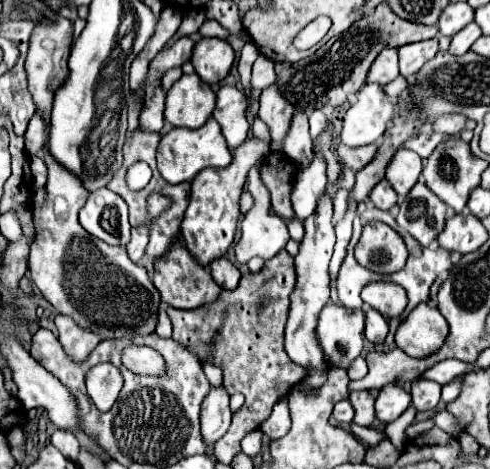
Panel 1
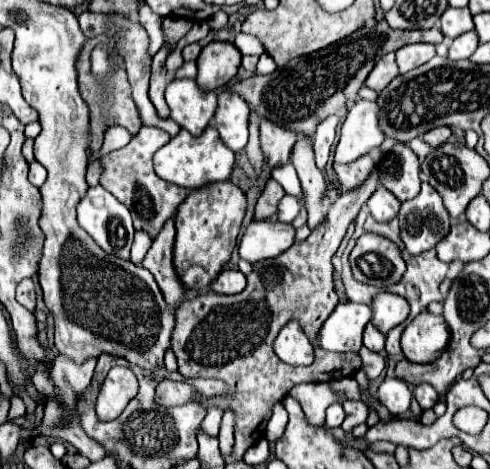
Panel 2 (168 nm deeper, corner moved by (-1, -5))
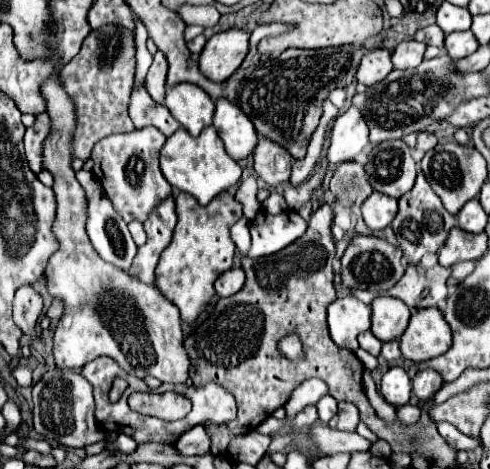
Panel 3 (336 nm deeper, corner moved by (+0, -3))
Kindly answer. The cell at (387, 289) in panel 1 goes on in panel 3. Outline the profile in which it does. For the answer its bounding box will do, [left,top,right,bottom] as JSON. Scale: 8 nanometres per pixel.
[371,296,411,342]

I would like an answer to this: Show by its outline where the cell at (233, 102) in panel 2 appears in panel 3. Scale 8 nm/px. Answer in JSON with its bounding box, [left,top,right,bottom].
[213,98,257,160]

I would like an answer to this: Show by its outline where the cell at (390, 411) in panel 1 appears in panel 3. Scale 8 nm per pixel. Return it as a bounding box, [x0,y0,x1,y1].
[381,366,411,408]

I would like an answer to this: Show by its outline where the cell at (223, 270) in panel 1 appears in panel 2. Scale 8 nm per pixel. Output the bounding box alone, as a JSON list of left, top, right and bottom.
[210,268,246,294]

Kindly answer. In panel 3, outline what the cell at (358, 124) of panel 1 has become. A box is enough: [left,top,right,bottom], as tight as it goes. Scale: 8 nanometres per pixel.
[327,106,369,164]

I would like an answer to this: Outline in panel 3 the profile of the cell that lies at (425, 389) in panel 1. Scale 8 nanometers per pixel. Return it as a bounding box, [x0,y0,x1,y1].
[413,370,443,400]

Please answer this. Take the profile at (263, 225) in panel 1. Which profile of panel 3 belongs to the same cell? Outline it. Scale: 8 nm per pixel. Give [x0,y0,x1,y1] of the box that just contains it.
[249,210,307,258]

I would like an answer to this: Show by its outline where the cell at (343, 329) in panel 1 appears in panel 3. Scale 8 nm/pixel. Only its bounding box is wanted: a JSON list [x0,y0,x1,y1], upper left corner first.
[329,296,371,350]

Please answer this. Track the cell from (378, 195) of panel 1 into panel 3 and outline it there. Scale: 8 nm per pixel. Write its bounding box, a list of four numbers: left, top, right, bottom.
[361,192,397,230]

